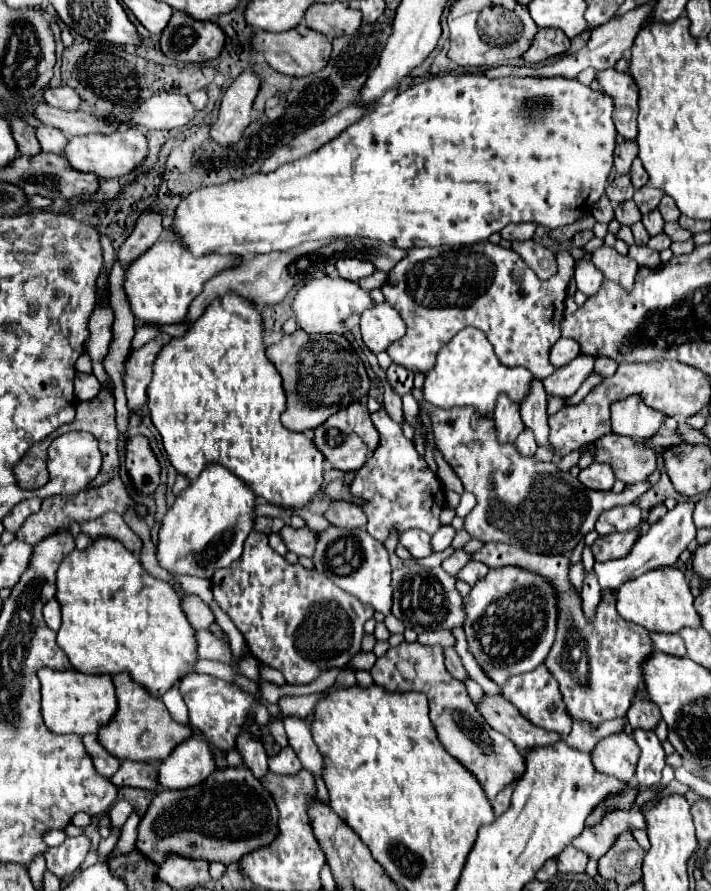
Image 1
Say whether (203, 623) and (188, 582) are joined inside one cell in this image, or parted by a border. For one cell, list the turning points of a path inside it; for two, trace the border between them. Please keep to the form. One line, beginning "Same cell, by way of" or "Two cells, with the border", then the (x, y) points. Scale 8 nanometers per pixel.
Two cells, with the border (183, 594), (195, 594), (196, 596), (199, 596), (207, 605), (209, 605)

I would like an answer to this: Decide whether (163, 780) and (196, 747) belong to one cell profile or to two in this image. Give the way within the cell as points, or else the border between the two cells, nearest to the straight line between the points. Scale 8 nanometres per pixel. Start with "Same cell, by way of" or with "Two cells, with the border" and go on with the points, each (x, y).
Same cell, by way of (180, 763)

